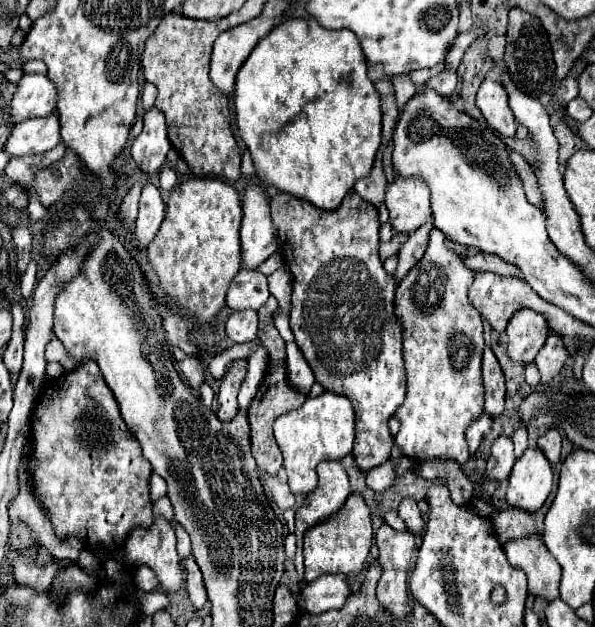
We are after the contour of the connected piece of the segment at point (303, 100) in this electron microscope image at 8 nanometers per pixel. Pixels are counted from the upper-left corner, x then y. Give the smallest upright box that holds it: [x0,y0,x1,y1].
[235,19,381,209]

